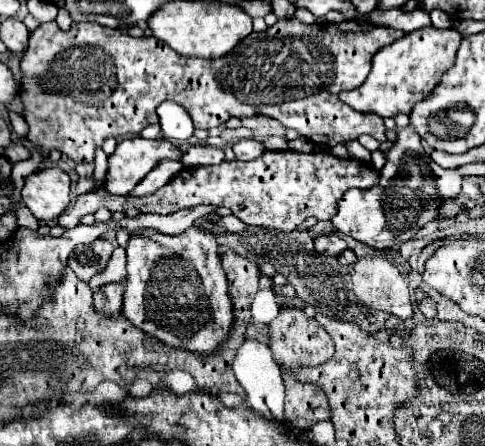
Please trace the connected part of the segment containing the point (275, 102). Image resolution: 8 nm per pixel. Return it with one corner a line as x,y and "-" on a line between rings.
284,19
284,21
278,21
276,25
268,27
264,33
250,33
250,37
242,39
242,45
238,45
238,49
234,49
234,53
228,53
226,57
218,59
218,61
186,61
184,57
178,57
178,53
174,53
172,49
166,49
166,45
162,45
162,41
158,41
156,37
130,37
126,33
122,33
120,29
106,29
104,25
94,25
94,23
72,23
72,27
68,31
62,31
58,27
56,21
48,21
48,23
42,23
32,35
30,35
30,41
28,41
28,49
20,61
20,71
22,71
22,79
20,79
20,101
22,101
22,107
24,107
24,121
28,123
28,141
34,145
36,151
44,151
44,153
50,153
50,151
60,151
62,155
66,155
68,159
72,159
74,163
94,163
94,155
96,155
96,149
102,147
102,143
108,139
108,137
116,137
118,141
120,139
126,139
126,137
138,137
140,131
152,123
158,121
158,115
156,115
156,107
170,99
170,101
176,101
178,105
182,105
188,115
192,117
192,123
194,127
200,127
200,129
212,129
212,127
218,127
220,123
226,123
230,117
246,117
246,115
268,115
276,121
280,121
286,129
294,129
298,131
300,135
304,135
306,139
310,139
314,145
322,147
322,149
332,149
334,145
338,143
346,143
350,139
356,139
358,135
362,133
368,133
372,135
374,139
378,141
386,141
384,137
384,121
382,117
374,117
372,113
358,113
354,109
350,109
348,105
342,105
338,99
336,99
336,93
342,91
342,89
354,89
358,85
362,85
362,81
366,79
368,71
370,71
370,61
374,57
374,53
378,49
382,49
384,45
390,45
392,41
400,39
404,33
398,31
398,29
392,29
392,27
376,27
376,25
368,25
366,21
342,21
340,25
304,25
296,19

